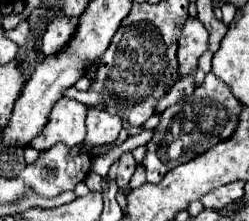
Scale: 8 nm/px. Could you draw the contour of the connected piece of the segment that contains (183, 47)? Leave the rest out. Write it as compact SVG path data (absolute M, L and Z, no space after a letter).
M188 17L182 27L182 37L178 39L178 61L180 61L180 77L188 75L196 69L198 57L208 49L208 31L196 19Z

